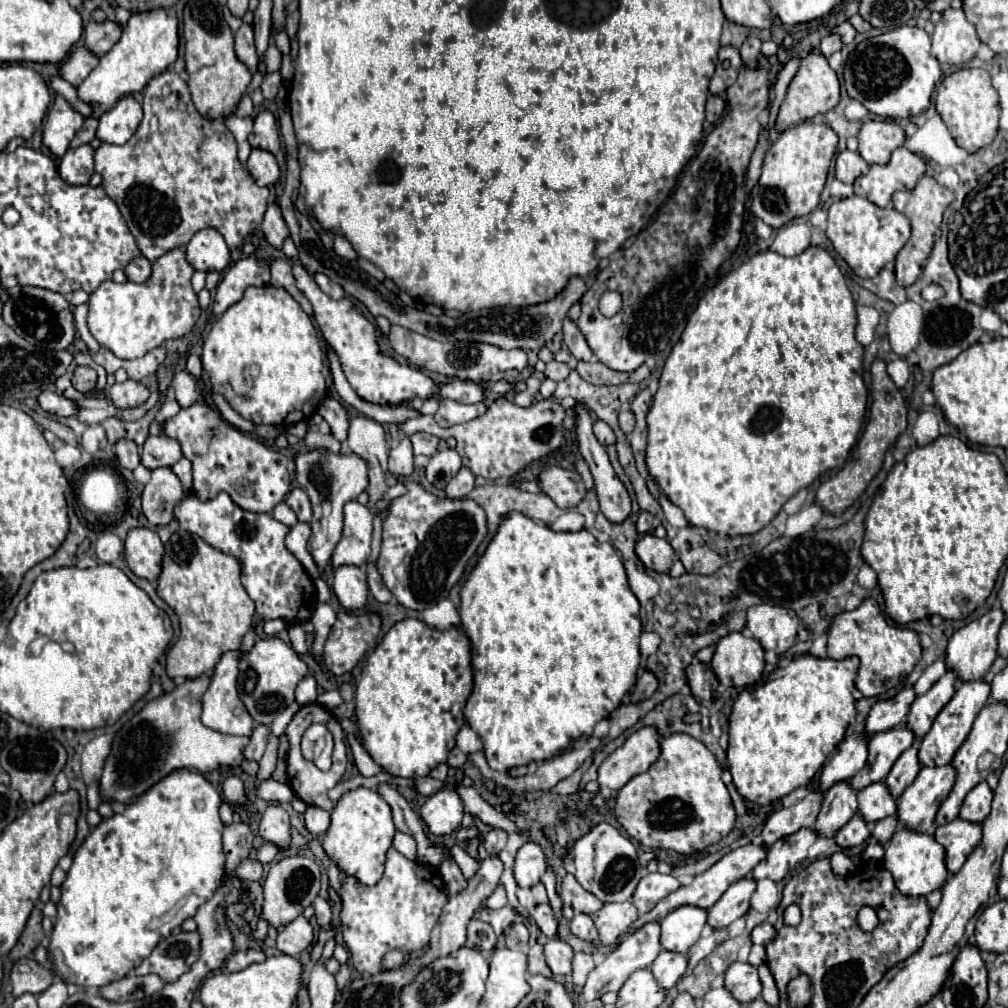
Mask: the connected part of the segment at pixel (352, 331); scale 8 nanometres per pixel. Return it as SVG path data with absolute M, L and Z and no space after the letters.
M294 265L294 277L296 277L298 289L312 303L314 319L326 343L334 347L334 351L338 353L348 383L364 401L370 401L376 405L400 405L414 397L420 397L422 401L426 401L438 395L438 387L442 383L436 383L426 371L410 367L406 361L400 361L380 349L376 327L362 315L362 311L354 305L352 299L348 299L348 295L338 301L332 299L316 285L312 275L302 265Z

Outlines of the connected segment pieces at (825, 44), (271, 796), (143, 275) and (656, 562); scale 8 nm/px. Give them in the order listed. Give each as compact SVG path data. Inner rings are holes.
M830 33L830 35L822 37L822 45L820 45L820 51L822 51L822 55L830 57L832 53L836 53L836 51L840 51L840 49L842 49L840 35L836 35L836 33Z
M266 779L258 785L256 789L256 795L266 799L266 801L272 801L272 803L280 803L280 801L294 801L294 793L290 789L288 783L278 783L274 779Z
M142 255L134 257L126 267L124 267L124 275L130 279L130 281L146 281L150 277L150 261Z
M646 533L636 543L636 555L642 565L656 573L668 573L674 559L674 549L666 539L658 539L652 533Z

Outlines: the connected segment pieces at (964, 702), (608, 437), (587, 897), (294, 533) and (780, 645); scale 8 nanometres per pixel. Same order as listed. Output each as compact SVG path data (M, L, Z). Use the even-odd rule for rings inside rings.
M982 679L962 683L962 687L956 689L956 693L950 699L950 703L934 719L932 729L924 735L920 751L918 751L920 761L924 765L946 765L946 763L950 763L952 757L954 757L954 753L958 751L958 747L964 743L966 735L970 733L970 723L976 719L976 715L980 713L980 709L988 703L988 697L990 697L990 683L986 683Z
M596 421L596 423L594 423L594 435L598 437L598 441L600 441L604 447L616 443L616 435L614 435L614 431L612 431L604 421Z
M570 873L562 881L560 897L566 905L570 905L574 909L574 913L592 915L594 911L598 911L604 905L596 895L590 895L586 889L582 889L582 885Z
M296 523L288 537L286 537L286 547L296 555L296 559L304 565L304 569L310 573L312 579L318 579L320 577L320 569L318 565L314 563L310 551L308 551L308 539L310 539L312 531L310 531L310 525L308 523Z
M754 605L748 609L746 627L752 635L762 643L768 651L776 651L778 655L790 649L796 643L798 617L794 611L778 605Z

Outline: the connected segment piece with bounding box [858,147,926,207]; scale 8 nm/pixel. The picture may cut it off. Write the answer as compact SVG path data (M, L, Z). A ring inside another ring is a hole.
M898 147L886 165L870 165L870 171L858 179L862 197L878 207L886 207L894 191L914 189L926 163L906 147Z

